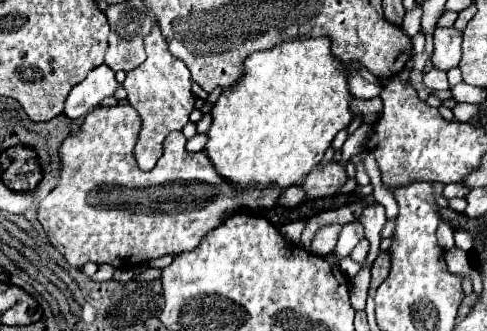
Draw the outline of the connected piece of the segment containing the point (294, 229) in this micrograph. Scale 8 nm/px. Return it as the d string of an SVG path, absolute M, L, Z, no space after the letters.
M295 221L291 225L283 225L281 227L281 233L291 239L293 243L299 243L299 237L301 237L301 231L303 231L303 221Z

